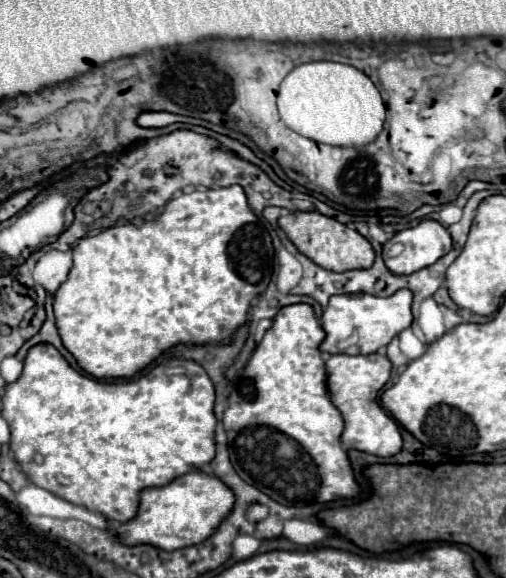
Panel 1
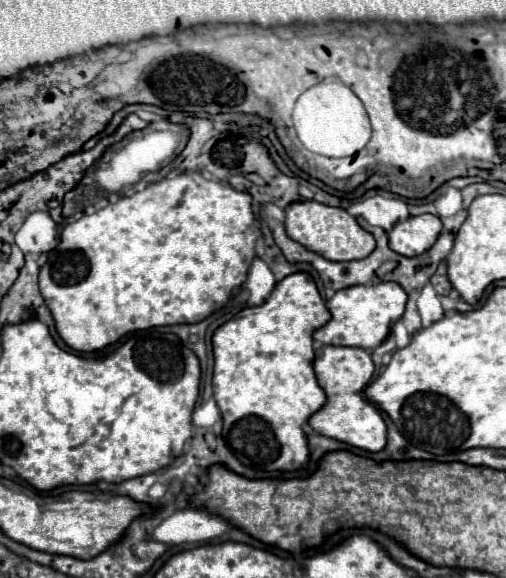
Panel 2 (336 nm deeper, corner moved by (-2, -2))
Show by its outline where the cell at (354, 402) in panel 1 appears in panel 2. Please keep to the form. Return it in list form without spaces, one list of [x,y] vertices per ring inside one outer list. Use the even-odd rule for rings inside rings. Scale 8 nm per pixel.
[[[325,345],[315,351],[315,377],[321,389],[327,395],[327,403],[319,409],[311,419],[309,425],[315,433],[323,437],[337,439],[341,443],[365,449],[369,453],[379,453],[387,445],[387,425],[379,413],[379,409],[369,403],[363,395],[365,387],[369,385],[375,365],[371,355],[359,347],[333,347]]]

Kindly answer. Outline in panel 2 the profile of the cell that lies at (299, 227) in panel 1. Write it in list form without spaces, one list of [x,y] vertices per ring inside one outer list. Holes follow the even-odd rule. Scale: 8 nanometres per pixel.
[[[297,201],[285,209],[285,229],[287,235],[301,243],[305,249],[319,253],[329,261],[353,261],[365,259],[375,251],[375,239],[371,233],[359,227],[355,217],[351,217],[345,209],[327,207],[317,201]]]

